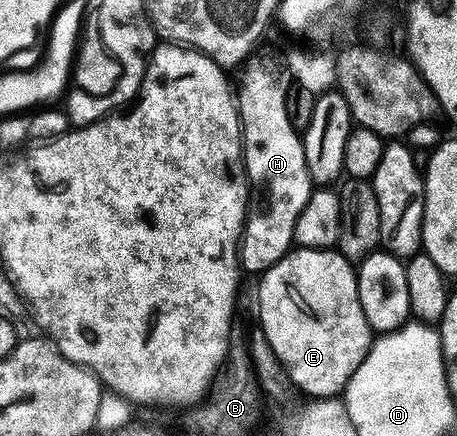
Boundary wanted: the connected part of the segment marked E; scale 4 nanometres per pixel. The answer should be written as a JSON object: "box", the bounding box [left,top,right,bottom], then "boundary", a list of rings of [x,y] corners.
{"box":[260,248,374,399],"boundary":[[[293,248],[278,264],[274,264],[270,269],[265,270],[260,282],[260,326],[264,329],[263,341],[270,344],[272,354],[279,358],[281,367],[286,374],[292,377],[293,382],[306,393],[312,394],[313,399],[335,398],[347,386],[348,381],[354,376],[358,364],[368,355],[368,349],[374,341],[374,331],[370,323],[366,320],[366,312],[362,312],[362,304],[358,296],[358,284],[356,283],[356,270],[353,263],[349,262],[339,249],[329,248],[327,250],[306,250],[303,248]]]}

